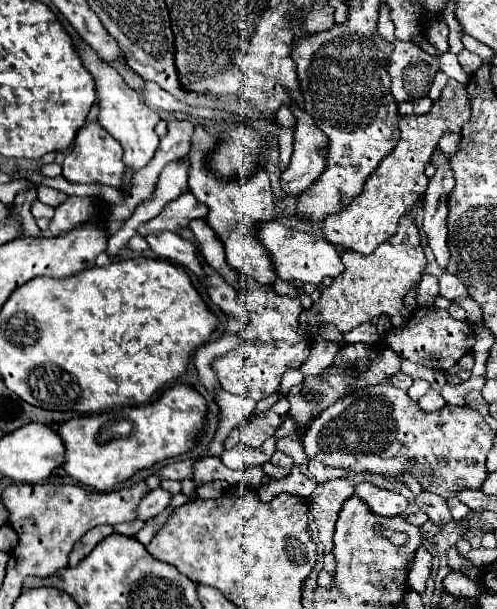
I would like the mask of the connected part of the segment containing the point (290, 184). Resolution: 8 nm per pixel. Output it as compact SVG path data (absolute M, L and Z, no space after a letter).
M292 105L296 117L296 135L294 135L294 153L288 169L282 173L282 189L290 197L298 197L308 189L324 171L324 157L318 155L318 149L326 145L324 133L316 129L312 117L298 105Z

